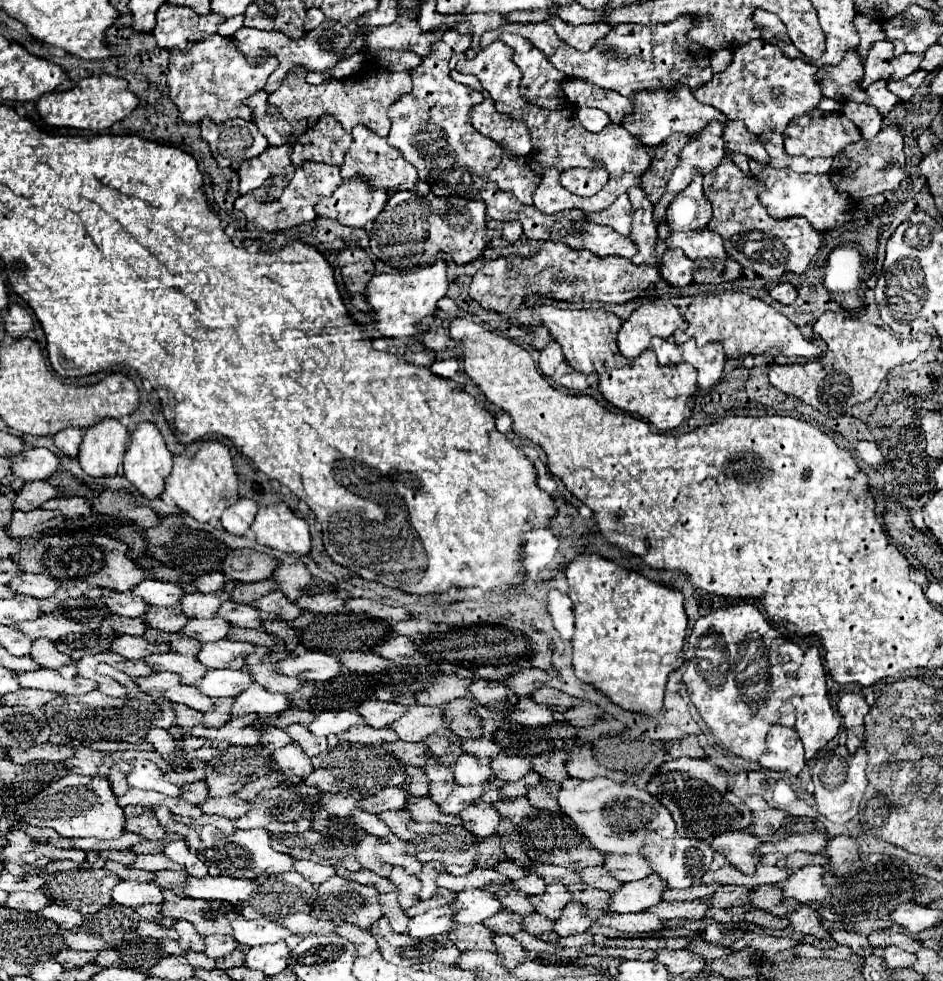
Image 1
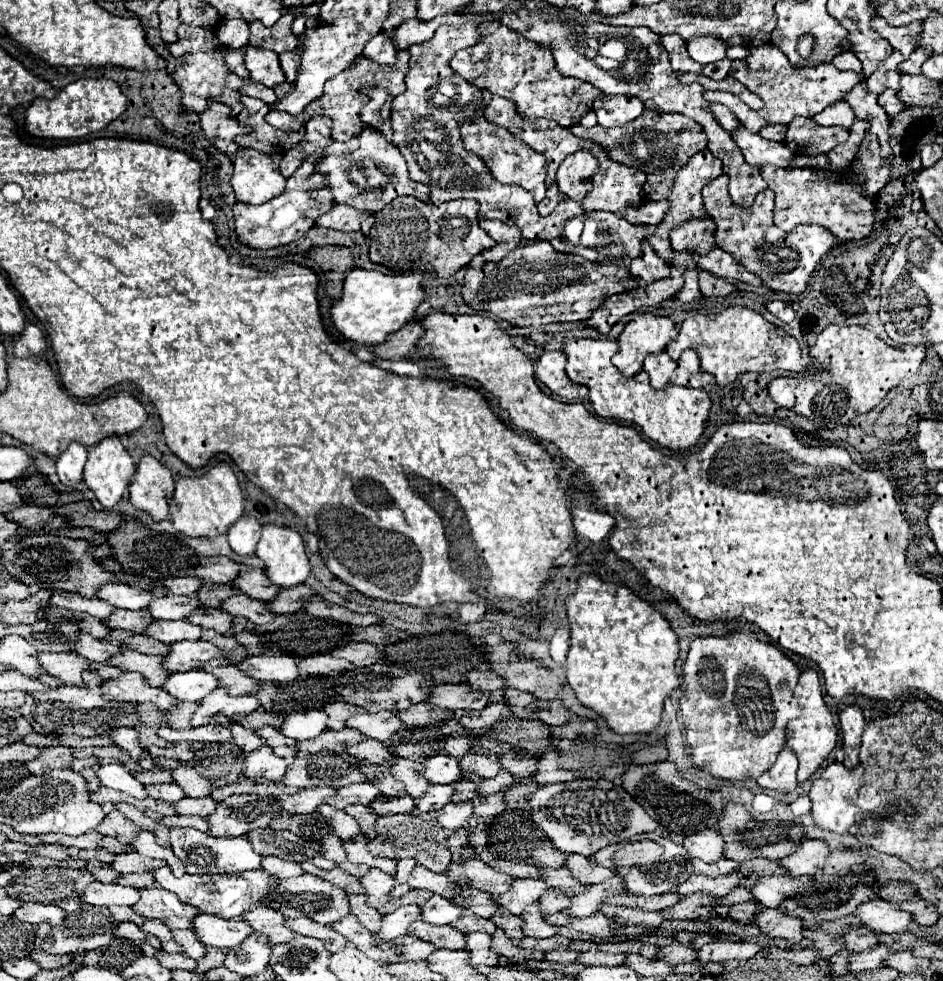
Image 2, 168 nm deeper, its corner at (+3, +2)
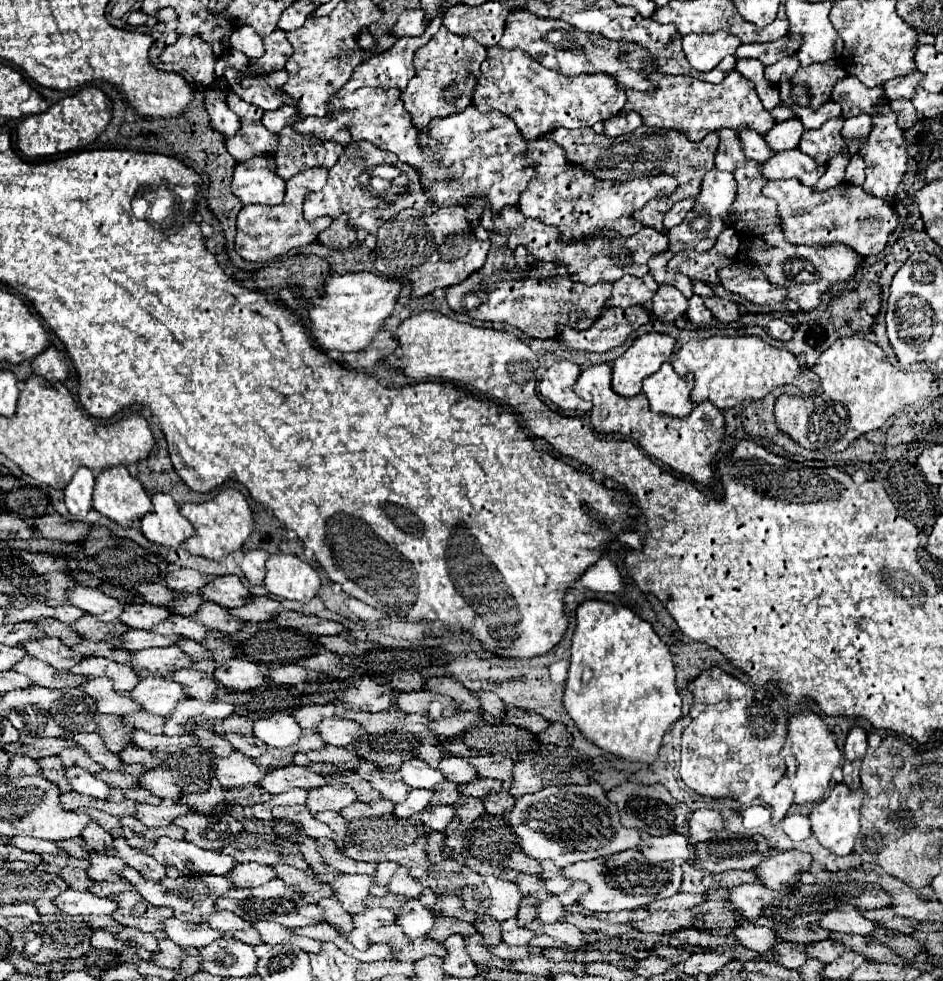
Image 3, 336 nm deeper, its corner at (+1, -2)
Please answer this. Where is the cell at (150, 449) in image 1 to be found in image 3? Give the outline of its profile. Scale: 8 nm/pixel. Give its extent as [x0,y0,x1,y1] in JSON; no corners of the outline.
[141,492,193,546]

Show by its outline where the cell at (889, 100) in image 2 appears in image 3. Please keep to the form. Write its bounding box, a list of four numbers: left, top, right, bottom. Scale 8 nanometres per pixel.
[889,100,919,130]

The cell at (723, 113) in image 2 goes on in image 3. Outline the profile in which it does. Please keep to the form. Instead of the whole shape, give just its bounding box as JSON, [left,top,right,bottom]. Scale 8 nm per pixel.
[737,128,773,162]

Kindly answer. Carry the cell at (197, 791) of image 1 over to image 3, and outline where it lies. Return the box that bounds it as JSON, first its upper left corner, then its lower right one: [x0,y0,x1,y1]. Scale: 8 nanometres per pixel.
[123,788,161,806]

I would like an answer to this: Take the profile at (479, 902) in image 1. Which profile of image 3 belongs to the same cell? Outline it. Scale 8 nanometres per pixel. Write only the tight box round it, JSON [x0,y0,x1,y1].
[397,900,437,938]

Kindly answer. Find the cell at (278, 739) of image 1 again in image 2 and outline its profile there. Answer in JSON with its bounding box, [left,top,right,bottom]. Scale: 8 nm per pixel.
[229,724,263,752]

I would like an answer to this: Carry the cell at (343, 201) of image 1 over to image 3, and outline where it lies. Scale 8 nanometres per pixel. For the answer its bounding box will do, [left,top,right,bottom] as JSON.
[319,216,357,248]

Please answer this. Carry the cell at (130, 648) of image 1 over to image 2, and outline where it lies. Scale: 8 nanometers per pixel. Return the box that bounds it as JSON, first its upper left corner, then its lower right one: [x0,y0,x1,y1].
[71,632,121,662]

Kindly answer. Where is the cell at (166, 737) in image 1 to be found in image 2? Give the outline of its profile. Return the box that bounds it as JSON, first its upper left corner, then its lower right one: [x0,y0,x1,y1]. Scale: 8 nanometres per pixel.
[109,728,145,758]

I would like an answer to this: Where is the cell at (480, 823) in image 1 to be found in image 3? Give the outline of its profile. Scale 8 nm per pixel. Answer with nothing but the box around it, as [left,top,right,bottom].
[421,806,455,830]

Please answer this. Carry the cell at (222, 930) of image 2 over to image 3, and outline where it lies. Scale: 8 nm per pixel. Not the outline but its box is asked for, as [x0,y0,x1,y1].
[165,918,223,948]

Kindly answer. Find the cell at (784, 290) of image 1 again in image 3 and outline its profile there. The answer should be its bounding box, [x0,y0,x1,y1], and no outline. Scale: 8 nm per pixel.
[767,318,793,340]

